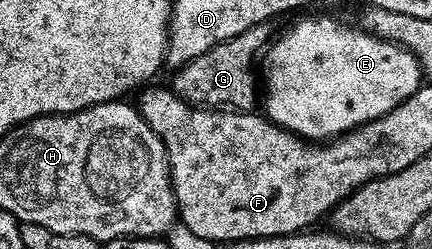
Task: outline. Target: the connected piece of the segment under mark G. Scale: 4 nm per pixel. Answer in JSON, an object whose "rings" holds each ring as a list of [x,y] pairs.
{"rings":[[[270,23],[258,24],[205,50],[205,54],[193,58],[176,71],[179,73],[169,81],[171,91],[186,104],[213,109],[222,106],[224,109],[237,112],[255,112],[261,100],[261,88],[257,83],[257,61],[272,39],[271,27]]]}

